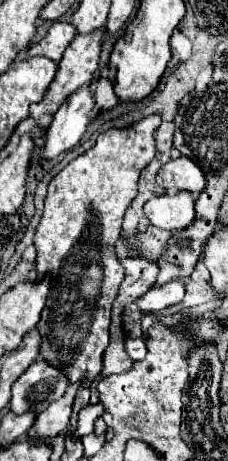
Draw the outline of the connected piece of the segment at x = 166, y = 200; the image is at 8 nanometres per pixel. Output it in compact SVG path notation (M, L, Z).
M188 191L164 193L152 197L144 205L144 213L152 225L166 231L180 231L194 221L194 197Z

